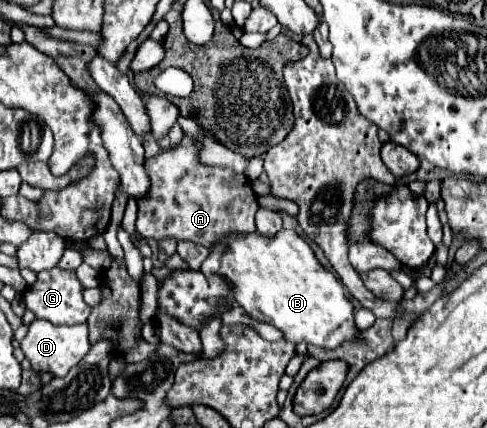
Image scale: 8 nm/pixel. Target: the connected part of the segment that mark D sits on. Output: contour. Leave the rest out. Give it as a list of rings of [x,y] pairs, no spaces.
[[[34,319],[28,335],[20,341],[20,349],[24,351],[26,359],[32,363],[34,373],[48,371],[52,377],[64,377],[80,359],[88,353],[88,325],[72,325],[72,327],[56,327],[44,319]]]

